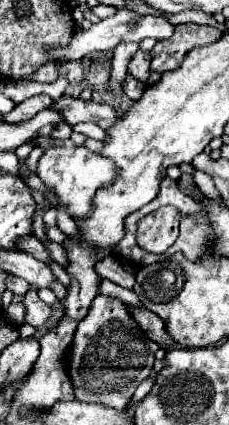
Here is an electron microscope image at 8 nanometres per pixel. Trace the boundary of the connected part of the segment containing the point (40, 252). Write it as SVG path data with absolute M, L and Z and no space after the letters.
M29 236L29 238L25 238L25 240L21 240L21 250L25 250L25 252L29 252L31 256L35 256L37 260L41 260L41 262L51 262L51 254L49 254L49 250L35 238L35 236Z

